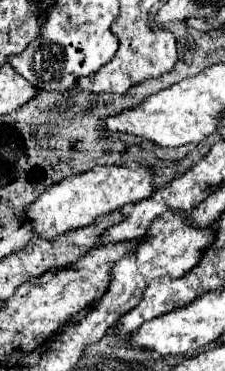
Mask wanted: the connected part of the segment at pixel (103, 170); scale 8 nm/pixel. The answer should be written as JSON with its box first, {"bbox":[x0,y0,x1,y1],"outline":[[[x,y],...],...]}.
{"bbox":[23,166,151,240],"outline":[[[95,166],[93,170],[65,178],[63,182],[47,188],[35,202],[25,206],[23,218],[31,224],[33,234],[43,240],[53,240],[55,236],[69,232],[73,228],[87,226],[99,216],[115,212],[127,204],[135,204],[151,196],[151,168],[129,168],[129,166]]]}

